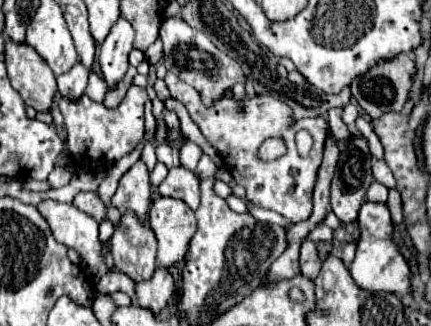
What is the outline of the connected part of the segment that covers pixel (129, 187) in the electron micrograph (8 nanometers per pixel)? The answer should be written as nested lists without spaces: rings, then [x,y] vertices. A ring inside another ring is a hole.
[[[139,159],[119,181],[117,193],[113,195],[111,203],[123,213],[131,209],[137,213],[139,219],[147,217],[151,205],[151,185],[149,185],[149,171],[143,159]]]

